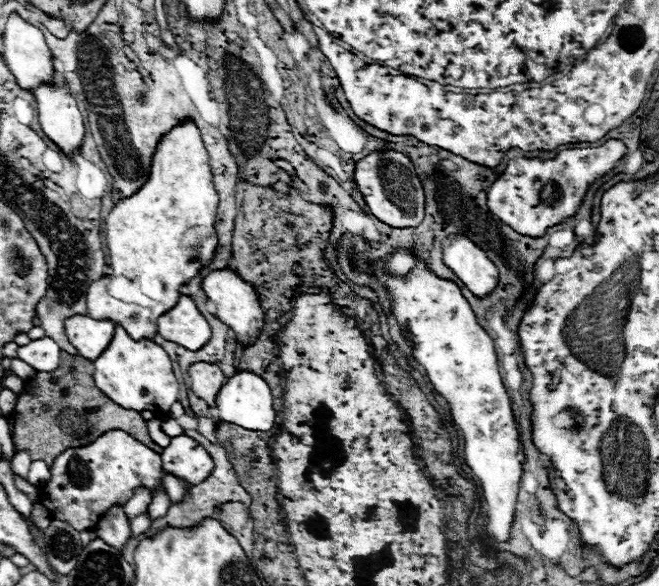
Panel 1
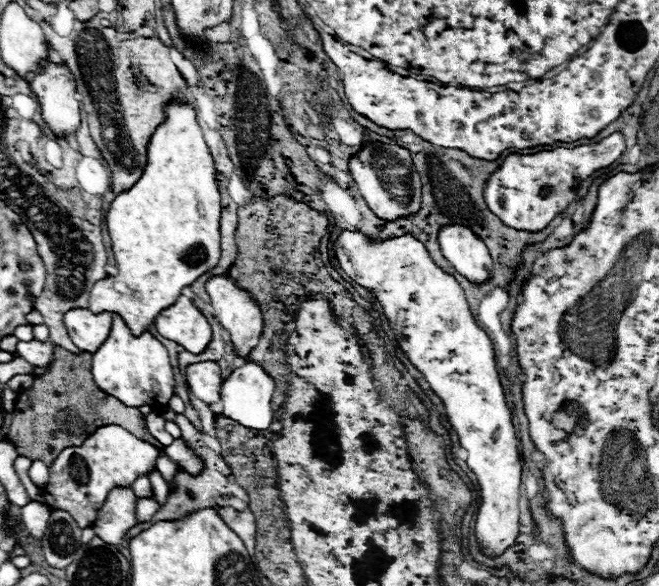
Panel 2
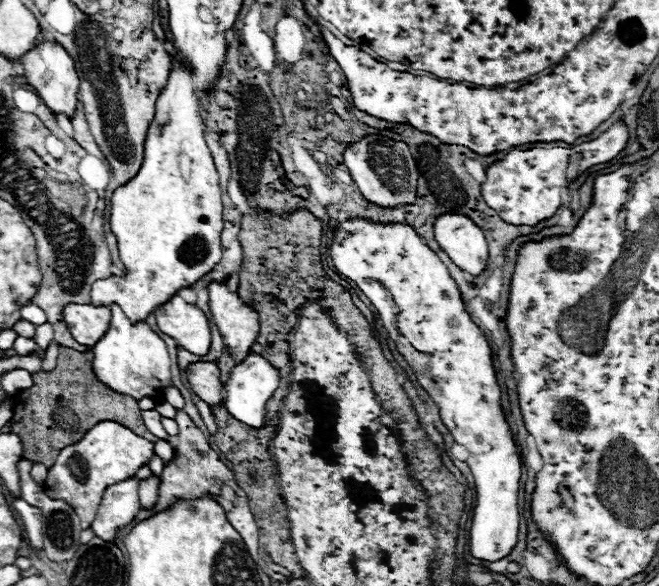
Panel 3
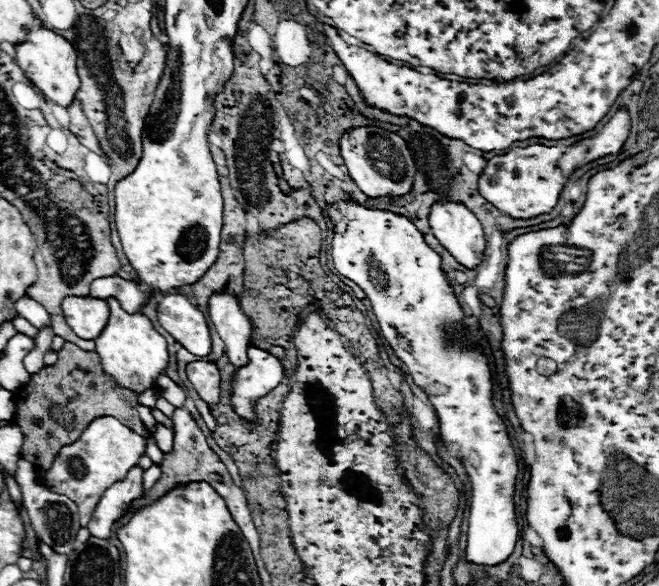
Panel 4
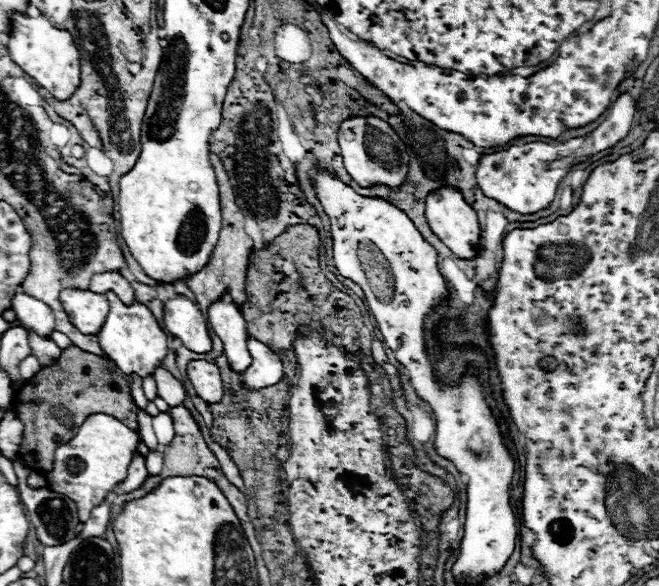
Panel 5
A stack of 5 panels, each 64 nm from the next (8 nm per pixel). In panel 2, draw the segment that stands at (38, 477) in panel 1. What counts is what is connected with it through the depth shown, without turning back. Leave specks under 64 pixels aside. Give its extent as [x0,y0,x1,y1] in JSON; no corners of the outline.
[30,460,48,486]

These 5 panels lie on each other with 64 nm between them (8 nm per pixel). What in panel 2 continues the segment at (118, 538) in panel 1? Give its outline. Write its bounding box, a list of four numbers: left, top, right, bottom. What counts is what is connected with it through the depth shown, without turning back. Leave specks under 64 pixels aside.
[92,488,136,546]

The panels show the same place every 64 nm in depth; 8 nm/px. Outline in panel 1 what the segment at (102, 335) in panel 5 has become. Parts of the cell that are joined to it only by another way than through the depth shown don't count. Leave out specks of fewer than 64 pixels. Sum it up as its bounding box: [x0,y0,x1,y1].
[94,326,180,416]

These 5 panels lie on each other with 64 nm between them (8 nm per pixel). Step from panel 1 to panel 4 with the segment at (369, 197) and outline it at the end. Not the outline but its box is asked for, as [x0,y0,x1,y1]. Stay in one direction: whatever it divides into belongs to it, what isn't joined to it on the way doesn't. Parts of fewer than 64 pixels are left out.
[340,126,416,198]

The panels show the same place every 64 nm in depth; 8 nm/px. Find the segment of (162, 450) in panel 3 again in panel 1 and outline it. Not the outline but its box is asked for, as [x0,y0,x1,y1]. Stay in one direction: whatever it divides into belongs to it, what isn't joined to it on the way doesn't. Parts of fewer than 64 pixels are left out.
[164,474,186,504]

